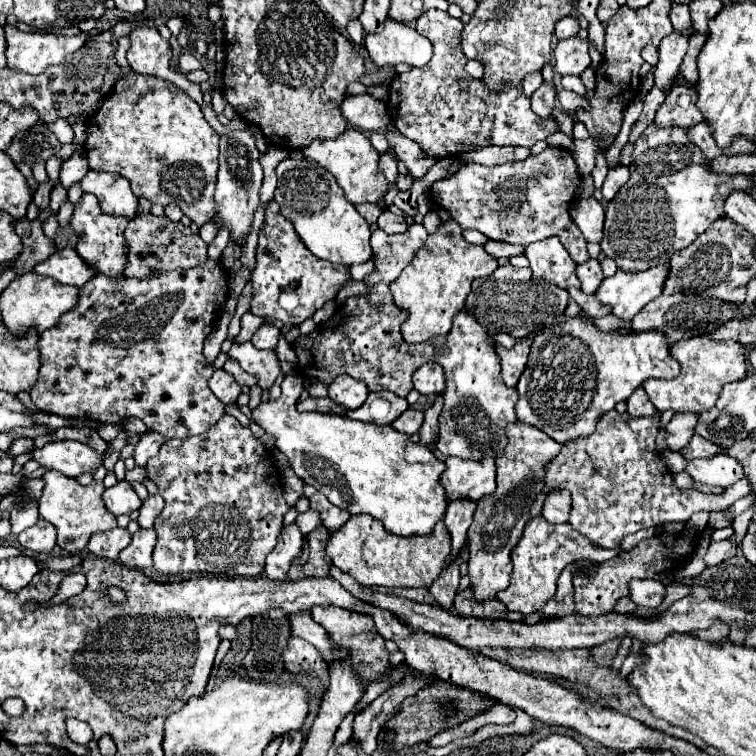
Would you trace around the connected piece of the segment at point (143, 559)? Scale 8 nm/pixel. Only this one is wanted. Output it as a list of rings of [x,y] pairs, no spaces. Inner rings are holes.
[[[139,528],[133,534],[131,544],[127,548],[123,548],[123,552],[119,554],[119,562],[127,568],[147,570],[147,568],[151,568],[153,546],[155,546],[155,530]]]

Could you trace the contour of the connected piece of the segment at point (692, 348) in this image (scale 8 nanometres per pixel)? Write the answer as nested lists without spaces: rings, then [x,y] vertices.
[[[697,336],[691,340],[679,340],[669,350],[671,358],[681,364],[681,372],[673,380],[649,378],[643,384],[649,400],[659,412],[695,412],[701,414],[715,406],[721,386],[727,382],[743,380],[747,376],[747,350],[735,340],[709,340],[707,336]]]

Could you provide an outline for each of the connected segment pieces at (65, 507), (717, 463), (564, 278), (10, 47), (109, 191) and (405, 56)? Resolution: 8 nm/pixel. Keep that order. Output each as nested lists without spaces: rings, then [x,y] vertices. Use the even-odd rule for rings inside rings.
[[[49,470],[43,476],[45,488],[39,498],[39,516],[47,522],[51,522],[57,528],[57,546],[61,546],[67,552],[79,552],[87,548],[87,542],[93,534],[105,532],[117,526],[117,520],[111,512],[107,512],[101,494],[105,490],[103,482],[93,480],[91,484],[83,486],[75,478],[59,478],[57,472]]]
[[[717,454],[713,458],[695,458],[687,462],[685,472],[701,484],[709,484],[709,486],[731,486],[735,484],[741,476],[743,476],[743,468],[739,466],[739,462],[727,454]]]
[[[555,236],[525,246],[523,254],[531,264],[533,278],[543,278],[545,282],[559,288],[579,288],[579,280],[575,276],[577,264],[571,260],[567,250]]]
[[[5,26],[7,68],[25,74],[45,72],[49,66],[63,64],[67,54],[73,54],[83,46],[85,38],[87,34],[67,38],[51,32],[21,32],[15,26]]]
[[[89,170],[87,176],[81,180],[81,190],[95,194],[101,204],[101,210],[107,214],[121,214],[121,216],[135,214],[137,198],[133,196],[123,176]]]
[[[385,20],[385,30],[379,34],[367,34],[363,44],[371,60],[381,68],[383,64],[397,66],[405,62],[409,66],[425,66],[431,60],[431,42],[421,36],[409,24],[397,20]]]

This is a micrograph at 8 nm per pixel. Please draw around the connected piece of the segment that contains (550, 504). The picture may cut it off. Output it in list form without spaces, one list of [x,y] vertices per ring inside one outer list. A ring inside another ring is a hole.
[[[553,490],[547,494],[545,506],[543,506],[543,518],[549,524],[567,522],[569,512],[571,512],[571,496],[567,490]]]

